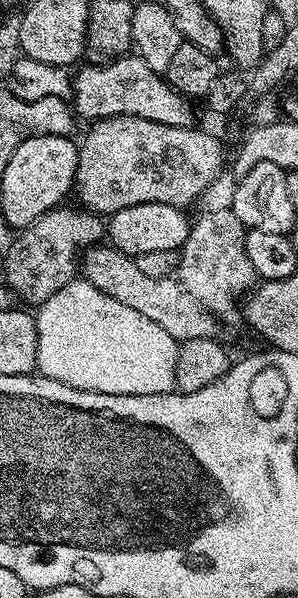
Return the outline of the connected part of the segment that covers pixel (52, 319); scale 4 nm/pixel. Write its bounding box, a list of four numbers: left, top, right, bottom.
[36,278,179,396]

